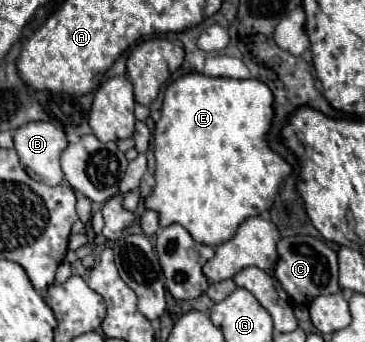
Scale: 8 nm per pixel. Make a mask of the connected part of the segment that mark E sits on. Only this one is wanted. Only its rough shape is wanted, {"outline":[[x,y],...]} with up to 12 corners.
{"outline":[[191,73],[153,137],[161,227],[229,241],[291,165],[259,79]]}

